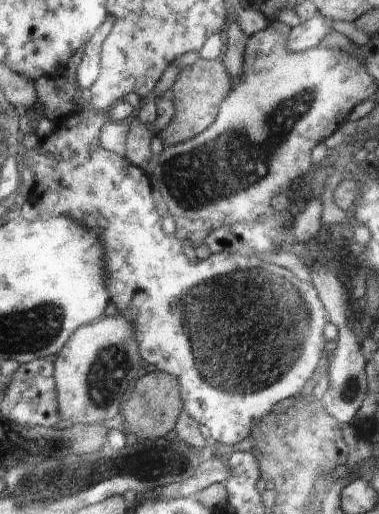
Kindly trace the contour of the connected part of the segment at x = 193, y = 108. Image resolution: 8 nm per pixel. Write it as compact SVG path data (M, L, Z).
M222 59L209 60L208 62L196 60L196 64L192 64L190 68L180 70L179 76L170 90L170 93L173 94L173 105L175 106L173 119L167 127L156 134L164 146L187 141L204 132L214 122L220 103L234 85L232 82L234 82L234 79L228 74Z

